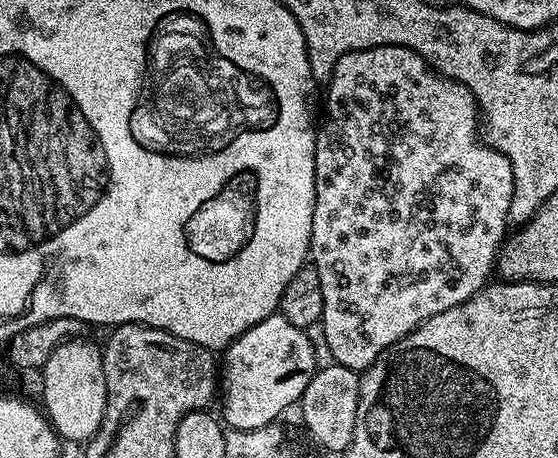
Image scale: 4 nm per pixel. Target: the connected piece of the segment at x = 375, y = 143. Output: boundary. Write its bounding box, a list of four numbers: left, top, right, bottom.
[310,47,514,373]

